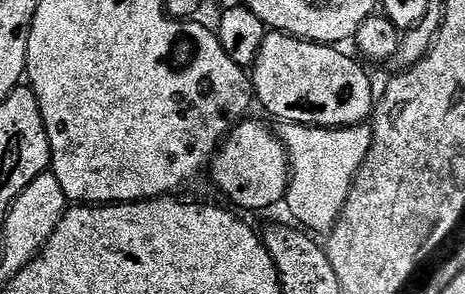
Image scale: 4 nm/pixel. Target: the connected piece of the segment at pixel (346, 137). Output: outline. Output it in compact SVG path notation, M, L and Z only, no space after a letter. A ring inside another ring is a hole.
M282 123L276 132L290 156L290 185L286 189L284 205L290 208L291 215L295 217L293 220L303 230L314 235L329 234L338 222L348 191L372 147L373 128L366 123L342 128Z

